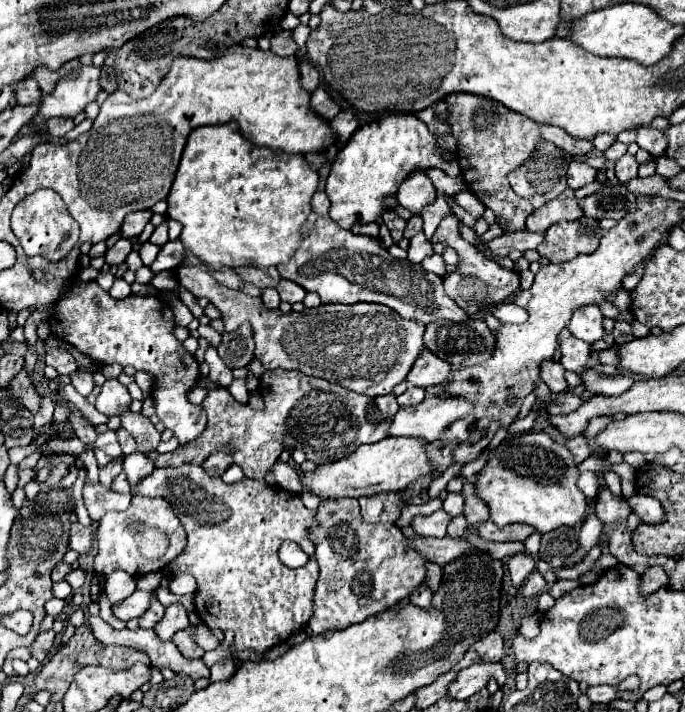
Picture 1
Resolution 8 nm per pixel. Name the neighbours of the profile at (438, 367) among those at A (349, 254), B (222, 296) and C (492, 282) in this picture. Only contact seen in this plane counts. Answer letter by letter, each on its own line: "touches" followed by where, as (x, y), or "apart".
A: apart
B: touches (413, 363)
C: apart

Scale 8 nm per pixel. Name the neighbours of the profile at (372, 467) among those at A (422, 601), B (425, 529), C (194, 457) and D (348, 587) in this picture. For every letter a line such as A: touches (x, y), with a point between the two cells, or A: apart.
A: apart
B: apart
C: touches (353, 451)
D: touches (340, 498)

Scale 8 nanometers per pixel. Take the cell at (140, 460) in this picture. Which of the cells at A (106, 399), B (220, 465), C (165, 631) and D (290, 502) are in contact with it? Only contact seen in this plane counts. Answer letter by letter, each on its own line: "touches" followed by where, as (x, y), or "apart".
A: apart
B: apart
C: apart
D: touches (143, 477)

